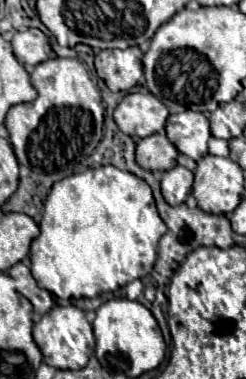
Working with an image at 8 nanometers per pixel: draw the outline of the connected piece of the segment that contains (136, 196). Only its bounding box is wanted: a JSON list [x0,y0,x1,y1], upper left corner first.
[30,165,166,299]

